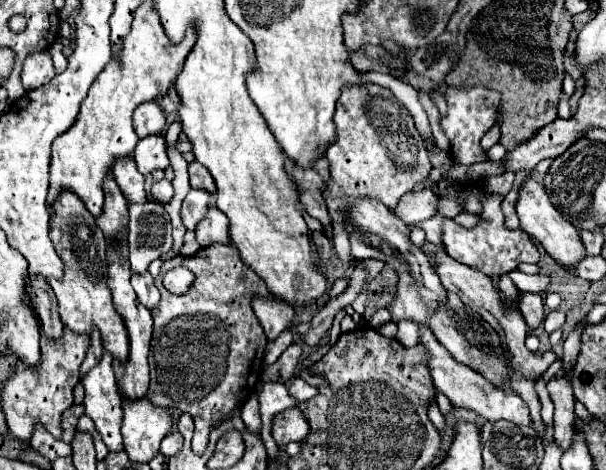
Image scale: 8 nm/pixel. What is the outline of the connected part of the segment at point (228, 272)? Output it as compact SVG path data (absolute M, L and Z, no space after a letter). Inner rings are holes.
M210 244L204 250L198 250L194 256L176 256L162 266L162 272L154 278L156 286L162 294L158 308L152 312L154 318L154 334L150 344L150 396L148 400L160 408L178 408L180 412L188 412L194 418L196 430L192 438L192 450L196 454L204 454L208 448L208 436L214 426L226 420L236 408L244 406L244 402L254 394L256 384L262 372L266 334L258 324L258 318L252 310L252 298L264 294L268 296L266 284L246 268L238 256L234 244ZM184 266L194 274L194 284L186 294L172 294L164 288L162 278L168 270Z

